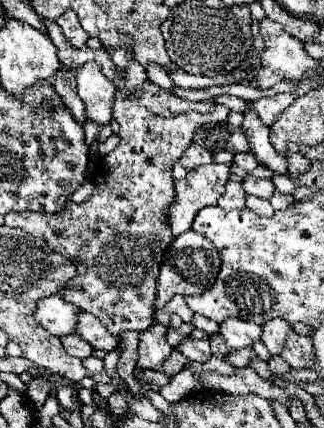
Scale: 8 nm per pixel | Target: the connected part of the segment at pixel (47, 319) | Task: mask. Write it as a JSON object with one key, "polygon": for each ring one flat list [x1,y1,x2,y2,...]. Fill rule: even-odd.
{"polygon":[[62,295,40,299,36,307,36,321,48,331,52,331,52,335,58,335,58,337,76,333,78,315,80,315,80,309,64,301]]}

